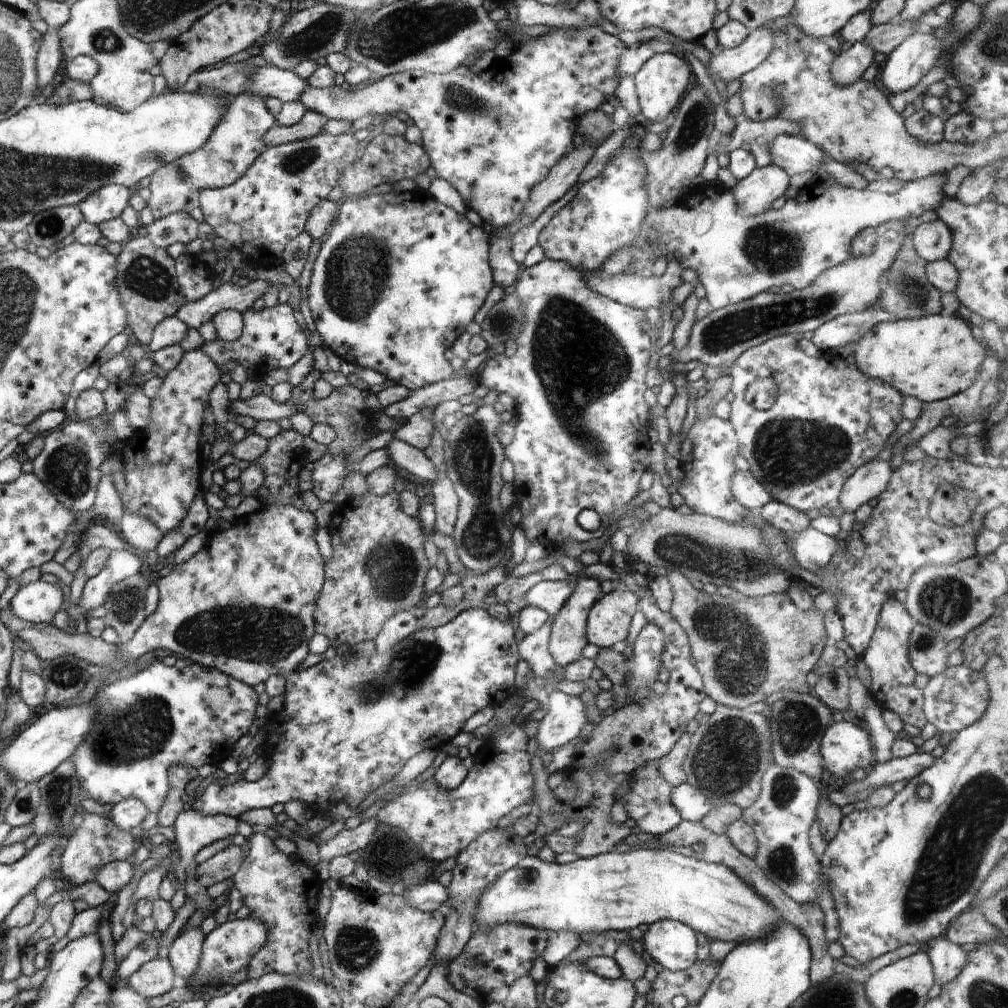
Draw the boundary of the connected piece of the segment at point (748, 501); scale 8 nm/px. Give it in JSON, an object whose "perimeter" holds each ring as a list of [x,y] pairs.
{"perimeter":[[[736,471],[731,487],[734,498],[748,510],[758,510],[773,499],[750,471]]]}

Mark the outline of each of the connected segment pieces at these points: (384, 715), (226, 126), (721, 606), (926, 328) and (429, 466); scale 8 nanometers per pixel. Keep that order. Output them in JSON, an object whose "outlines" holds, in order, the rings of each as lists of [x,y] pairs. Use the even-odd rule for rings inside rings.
{"outlines":[[[[471,608],[462,611],[455,616],[452,621],[436,628],[420,628],[414,634],[411,634],[405,642],[401,642],[393,646],[384,653],[374,654],[373,657],[364,657],[356,654],[354,651],[346,651],[341,656],[331,652],[327,658],[324,658],[318,664],[309,667],[306,670],[292,671],[285,675],[285,692],[283,709],[278,714],[269,713],[267,718],[267,738],[265,740],[265,754],[271,759],[271,765],[267,774],[256,782],[240,779],[233,784],[221,786],[218,782],[209,785],[199,799],[194,802],[192,808],[199,812],[202,816],[228,815],[231,817],[239,817],[248,809],[272,808],[274,804],[286,804],[290,800],[300,800],[305,802],[308,809],[316,810],[319,814],[330,814],[330,802],[334,802],[336,806],[339,802],[346,802],[352,809],[356,809],[358,805],[368,796],[370,792],[374,792],[379,786],[392,780],[398,772],[402,770],[407,760],[412,756],[426,750],[426,748],[437,749],[448,743],[456,734],[462,732],[462,726],[476,712],[483,708],[496,708],[501,702],[509,698],[515,686],[515,672],[518,661],[521,659],[518,650],[518,642],[513,636],[513,622],[511,618],[506,621],[498,620],[491,617],[486,609]]],[[[249,93],[236,95],[233,102],[230,100],[218,124],[215,124],[210,136],[198,150],[163,164],[149,176],[150,185],[147,189],[151,197],[147,200],[147,206],[153,217],[161,219],[172,213],[186,213],[199,223],[204,222],[198,193],[202,189],[227,187],[242,178],[266,148],[263,138],[274,120],[275,116],[270,114],[264,99],[252,97]]],[[[660,571],[664,572],[664,576],[667,581],[670,581],[673,590],[673,603],[671,606],[671,615],[680,623],[680,626],[684,629],[684,632],[689,638],[689,645],[691,648],[691,655],[694,657],[694,666],[700,673],[703,680],[703,687],[707,692],[707,696],[710,696],[717,705],[732,706],[732,708],[746,708],[750,704],[754,704],[756,700],[766,700],[770,694],[778,692],[778,690],[794,691],[797,693],[809,693],[810,685],[806,676],[819,664],[819,658],[824,650],[826,644],[828,644],[828,636],[824,626],[823,612],[818,609],[810,609],[803,611],[796,607],[791,601],[791,597],[788,593],[778,593],[773,595],[761,596],[760,598],[748,598],[739,591],[734,591],[729,596],[722,596],[718,593],[709,595],[703,591],[697,590],[691,582],[691,579],[686,578],[682,573],[676,571]]],[[[959,314],[882,321],[857,340],[850,360],[862,374],[880,379],[902,395],[936,402],[970,388],[982,361],[991,353],[982,340],[972,335],[971,328]]],[[[394,438],[388,445],[391,464],[401,473],[414,474],[420,480],[434,482],[438,476],[434,463],[424,455],[424,451],[407,442]]]]}

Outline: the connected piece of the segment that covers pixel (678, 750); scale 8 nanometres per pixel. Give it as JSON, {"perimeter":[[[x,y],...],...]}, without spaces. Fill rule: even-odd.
{"perimeter":[[[686,732],[674,744],[673,749],[659,759],[659,771],[662,778],[667,780],[673,787],[677,787],[686,780],[686,773],[683,769],[689,746],[691,745],[691,734]]]}

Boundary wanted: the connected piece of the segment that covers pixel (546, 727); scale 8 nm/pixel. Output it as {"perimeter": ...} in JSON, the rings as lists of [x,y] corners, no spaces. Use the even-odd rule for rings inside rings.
{"perimeter":[[[558,689],[548,691],[548,713],[539,720],[536,730],[538,751],[555,752],[578,737],[588,721],[584,702],[578,696]]]}

